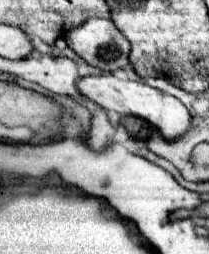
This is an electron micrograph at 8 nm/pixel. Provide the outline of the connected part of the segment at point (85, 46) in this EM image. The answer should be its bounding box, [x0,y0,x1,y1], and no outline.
[66,19,130,71]

